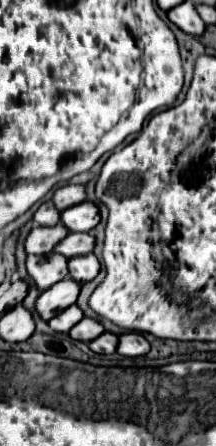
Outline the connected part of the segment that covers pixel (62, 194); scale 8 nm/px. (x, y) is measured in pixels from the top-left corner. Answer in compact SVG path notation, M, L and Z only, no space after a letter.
M67 184L67 186L57 188L53 194L53 202L59 210L67 210L75 204L81 204L85 198L87 198L87 194L85 194L83 184Z

